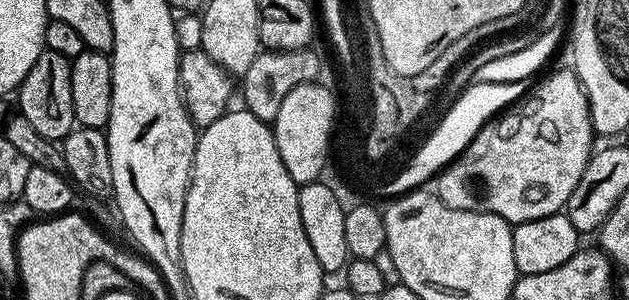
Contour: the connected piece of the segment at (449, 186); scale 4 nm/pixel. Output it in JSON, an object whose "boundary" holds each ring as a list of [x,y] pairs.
{"boundary":[[[572,70],[557,71],[554,75],[549,73],[544,78],[545,87],[541,87],[541,91],[537,91],[529,103],[521,103],[517,111],[509,111],[501,123],[485,127],[485,131],[481,131],[481,139],[469,147],[469,155],[465,155],[465,159],[461,159],[461,163],[457,163],[457,167],[453,167],[453,171],[441,179],[441,195],[453,203],[453,209],[486,211],[516,225],[558,214],[566,206],[595,151],[589,97]]]}

